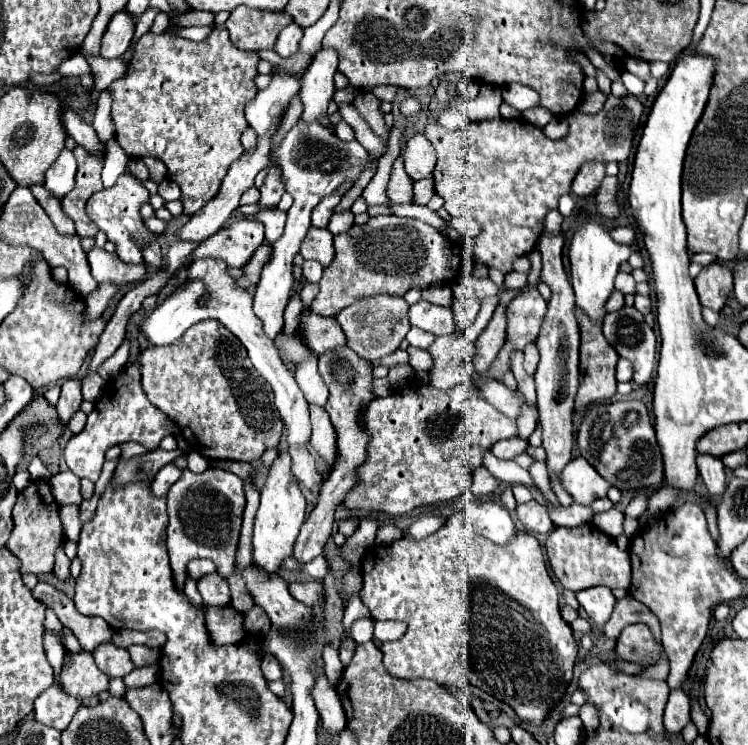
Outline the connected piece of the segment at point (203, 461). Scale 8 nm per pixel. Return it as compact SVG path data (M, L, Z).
M194 450L190 451L186 458L187 467L194 473L203 473L209 467L209 460Z

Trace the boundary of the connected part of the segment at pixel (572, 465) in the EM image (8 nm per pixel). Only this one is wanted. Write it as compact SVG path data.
M582 456L568 462L562 472L562 484L578 504L590 504L596 498L604 498L610 482L604 480Z

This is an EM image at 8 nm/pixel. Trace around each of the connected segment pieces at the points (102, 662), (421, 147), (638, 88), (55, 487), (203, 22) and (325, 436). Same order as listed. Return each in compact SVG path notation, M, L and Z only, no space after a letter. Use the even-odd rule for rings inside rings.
M112 642L100 644L94 648L92 652L96 666L108 674L110 678L124 678L126 674L130 674L134 670L134 664L130 660L130 654L126 648L118 648Z
M414 134L404 148L404 168L412 180L430 178L434 172L436 152L432 150L432 144L422 136Z
M622 72L622 82L624 82L628 94L637 97L643 95L645 83L634 76L634 74L630 74L630 72Z
M64 470L56 476L50 478L50 486L52 486L52 494L56 498L58 504L80 504L83 498L80 496L79 478L74 476L70 470ZM76 477L76 478L75 478Z
M188 10L188 12L184 12L180 18L174 18L172 22L174 22L174 24L182 24L184 28L188 28L188 26L212 26L214 14L204 14L204 12Z
M310 404L310 420L312 420L312 446L316 448L316 452L322 456L324 462L332 462L334 460L334 450L336 450L336 432L332 428L330 416L324 408Z

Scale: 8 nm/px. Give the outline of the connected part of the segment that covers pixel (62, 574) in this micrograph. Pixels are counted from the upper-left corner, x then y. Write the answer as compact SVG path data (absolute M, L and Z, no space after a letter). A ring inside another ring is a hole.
M60 548L60 554L56 554L56 566L54 566L54 574L60 582L66 582L70 578L70 560L64 554L64 550Z

